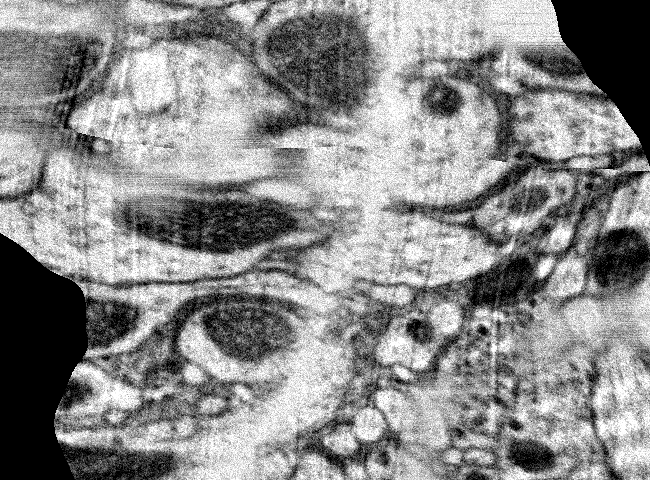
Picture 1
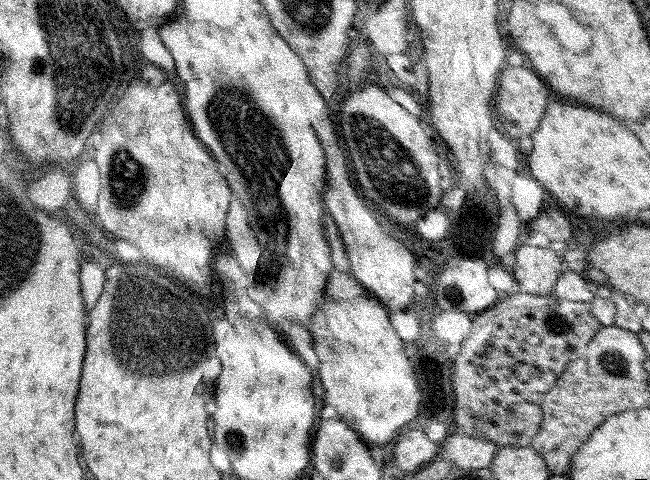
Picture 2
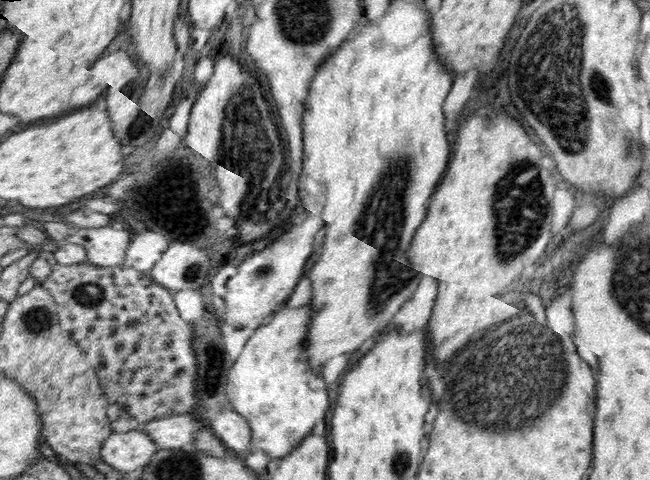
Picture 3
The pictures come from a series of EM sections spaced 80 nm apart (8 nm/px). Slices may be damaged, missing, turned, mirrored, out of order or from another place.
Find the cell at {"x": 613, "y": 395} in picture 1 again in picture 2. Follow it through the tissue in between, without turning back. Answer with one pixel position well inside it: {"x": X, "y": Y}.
{"x": 646, "y": 450}

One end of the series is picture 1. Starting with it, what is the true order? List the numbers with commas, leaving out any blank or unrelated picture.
1, 2, 3

